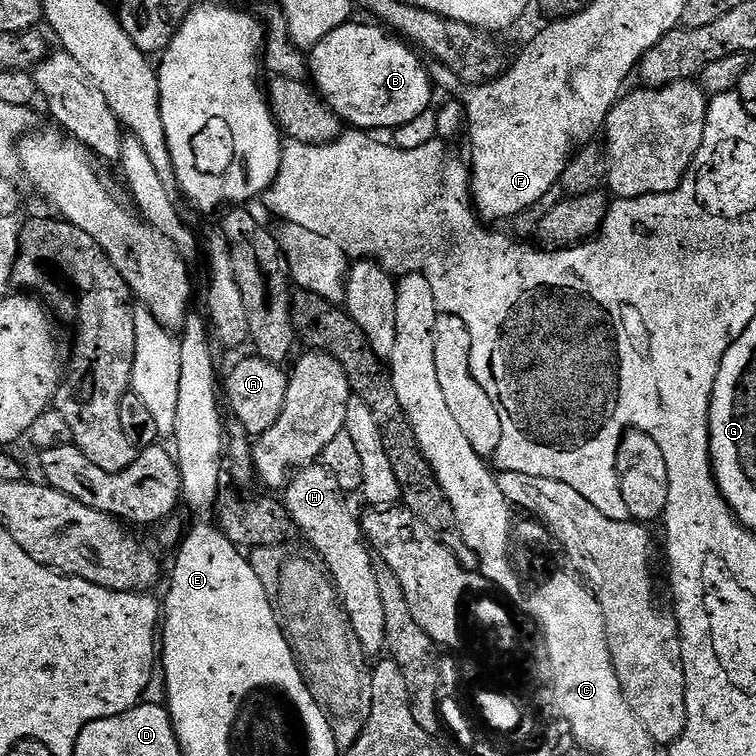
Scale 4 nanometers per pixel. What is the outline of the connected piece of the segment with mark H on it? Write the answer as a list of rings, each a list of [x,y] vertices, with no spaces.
[[[313,462],[293,472],[282,495],[283,507],[296,523],[299,535],[312,543],[311,551],[328,569],[365,656],[379,657],[388,642],[386,614],[382,611],[382,597],[378,594],[373,553],[362,535],[361,521],[348,505],[349,497],[338,486],[334,474],[330,474],[330,470],[326,470],[320,462]]]

